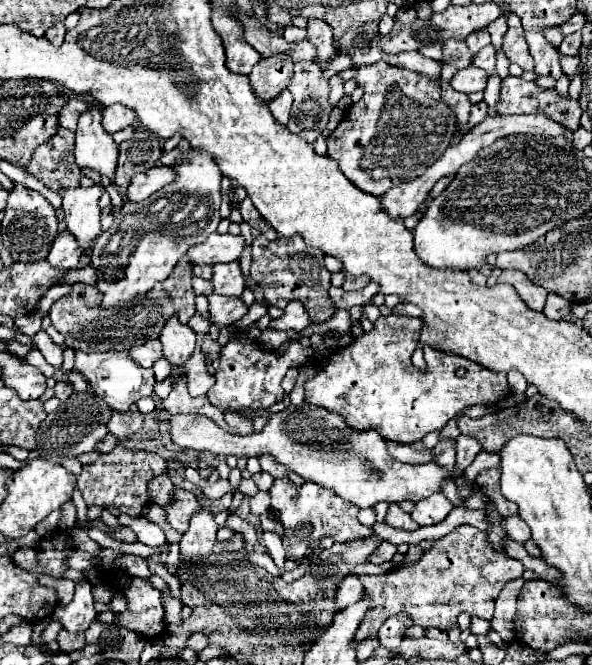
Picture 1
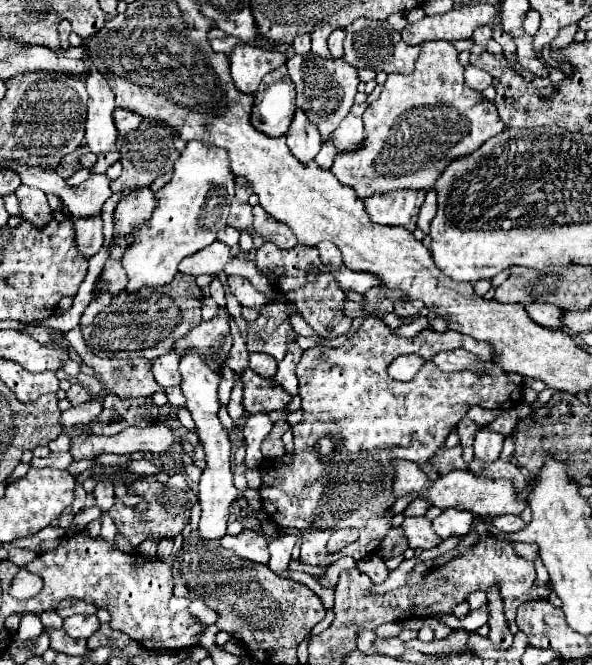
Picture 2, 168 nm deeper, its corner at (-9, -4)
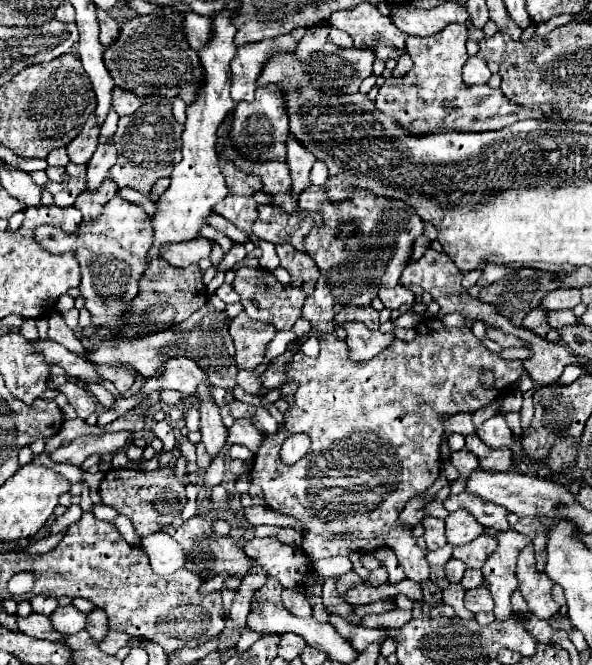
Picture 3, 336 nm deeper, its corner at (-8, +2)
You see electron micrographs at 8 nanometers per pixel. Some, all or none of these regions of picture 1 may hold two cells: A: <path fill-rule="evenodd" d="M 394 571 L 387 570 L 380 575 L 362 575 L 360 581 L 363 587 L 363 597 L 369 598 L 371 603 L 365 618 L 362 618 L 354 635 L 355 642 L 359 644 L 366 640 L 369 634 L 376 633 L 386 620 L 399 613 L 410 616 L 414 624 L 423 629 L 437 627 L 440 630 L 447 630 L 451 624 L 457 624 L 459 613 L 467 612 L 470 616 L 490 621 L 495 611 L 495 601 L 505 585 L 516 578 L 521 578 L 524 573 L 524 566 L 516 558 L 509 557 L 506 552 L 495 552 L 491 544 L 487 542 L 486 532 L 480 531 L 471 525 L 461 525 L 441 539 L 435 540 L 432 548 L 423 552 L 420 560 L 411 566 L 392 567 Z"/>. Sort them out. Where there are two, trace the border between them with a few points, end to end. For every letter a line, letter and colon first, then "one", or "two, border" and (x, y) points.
A: one

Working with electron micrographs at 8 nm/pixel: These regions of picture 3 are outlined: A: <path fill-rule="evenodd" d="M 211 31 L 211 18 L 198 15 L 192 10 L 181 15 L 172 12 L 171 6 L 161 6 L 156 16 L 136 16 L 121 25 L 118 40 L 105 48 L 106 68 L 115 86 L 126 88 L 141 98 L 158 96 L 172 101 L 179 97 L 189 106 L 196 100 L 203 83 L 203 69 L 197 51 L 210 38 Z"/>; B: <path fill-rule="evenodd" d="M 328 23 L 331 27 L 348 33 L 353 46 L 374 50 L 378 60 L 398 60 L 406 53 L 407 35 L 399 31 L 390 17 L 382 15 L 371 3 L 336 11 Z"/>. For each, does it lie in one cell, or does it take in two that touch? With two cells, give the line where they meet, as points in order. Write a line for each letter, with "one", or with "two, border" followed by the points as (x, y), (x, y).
A: two, border (183, 15), (182, 30), (184, 38), (187, 44), (196, 52)
B: one

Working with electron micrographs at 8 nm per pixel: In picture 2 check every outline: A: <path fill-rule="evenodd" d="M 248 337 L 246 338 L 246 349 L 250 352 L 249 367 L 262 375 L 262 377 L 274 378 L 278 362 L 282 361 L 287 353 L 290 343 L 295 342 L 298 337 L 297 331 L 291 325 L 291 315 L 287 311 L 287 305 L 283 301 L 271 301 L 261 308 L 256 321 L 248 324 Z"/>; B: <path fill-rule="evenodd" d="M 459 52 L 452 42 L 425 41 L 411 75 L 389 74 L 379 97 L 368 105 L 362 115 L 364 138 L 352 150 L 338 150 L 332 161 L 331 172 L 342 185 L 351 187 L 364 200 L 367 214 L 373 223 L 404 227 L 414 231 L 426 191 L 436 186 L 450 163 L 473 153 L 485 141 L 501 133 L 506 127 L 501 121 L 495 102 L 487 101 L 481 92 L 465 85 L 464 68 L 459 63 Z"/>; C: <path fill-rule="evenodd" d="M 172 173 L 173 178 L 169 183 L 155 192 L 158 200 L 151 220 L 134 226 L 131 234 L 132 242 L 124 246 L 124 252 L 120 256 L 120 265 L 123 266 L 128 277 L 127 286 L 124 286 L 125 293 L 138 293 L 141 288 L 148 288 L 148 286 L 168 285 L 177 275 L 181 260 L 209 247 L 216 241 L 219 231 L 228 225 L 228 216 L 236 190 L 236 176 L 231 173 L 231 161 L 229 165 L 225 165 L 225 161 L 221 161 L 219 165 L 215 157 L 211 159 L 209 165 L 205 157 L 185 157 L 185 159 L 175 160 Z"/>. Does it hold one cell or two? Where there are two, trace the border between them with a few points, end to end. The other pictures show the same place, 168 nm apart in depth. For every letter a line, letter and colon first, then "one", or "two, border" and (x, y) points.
A: two, border (250, 352), (265, 352), (278, 361)
B: two, border (425, 192), (421, 189), (395, 189), (388, 192), (375, 193), (364, 200)
C: one

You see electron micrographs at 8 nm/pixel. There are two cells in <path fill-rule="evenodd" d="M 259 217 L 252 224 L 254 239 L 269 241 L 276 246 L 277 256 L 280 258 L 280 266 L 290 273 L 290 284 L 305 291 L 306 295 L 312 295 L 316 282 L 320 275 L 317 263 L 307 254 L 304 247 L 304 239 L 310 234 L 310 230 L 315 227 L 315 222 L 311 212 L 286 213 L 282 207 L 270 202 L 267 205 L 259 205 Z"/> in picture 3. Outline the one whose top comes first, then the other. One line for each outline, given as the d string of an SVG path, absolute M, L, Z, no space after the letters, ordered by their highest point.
M270 202L259 205L259 217L252 224L254 239L278 244L290 244L296 251L307 254L304 239L315 227L311 212L286 213L282 207Z
M278 244L275 249L280 266L290 273L289 285L304 290L307 296L312 295L320 275L317 263L309 254L296 251L290 244Z

